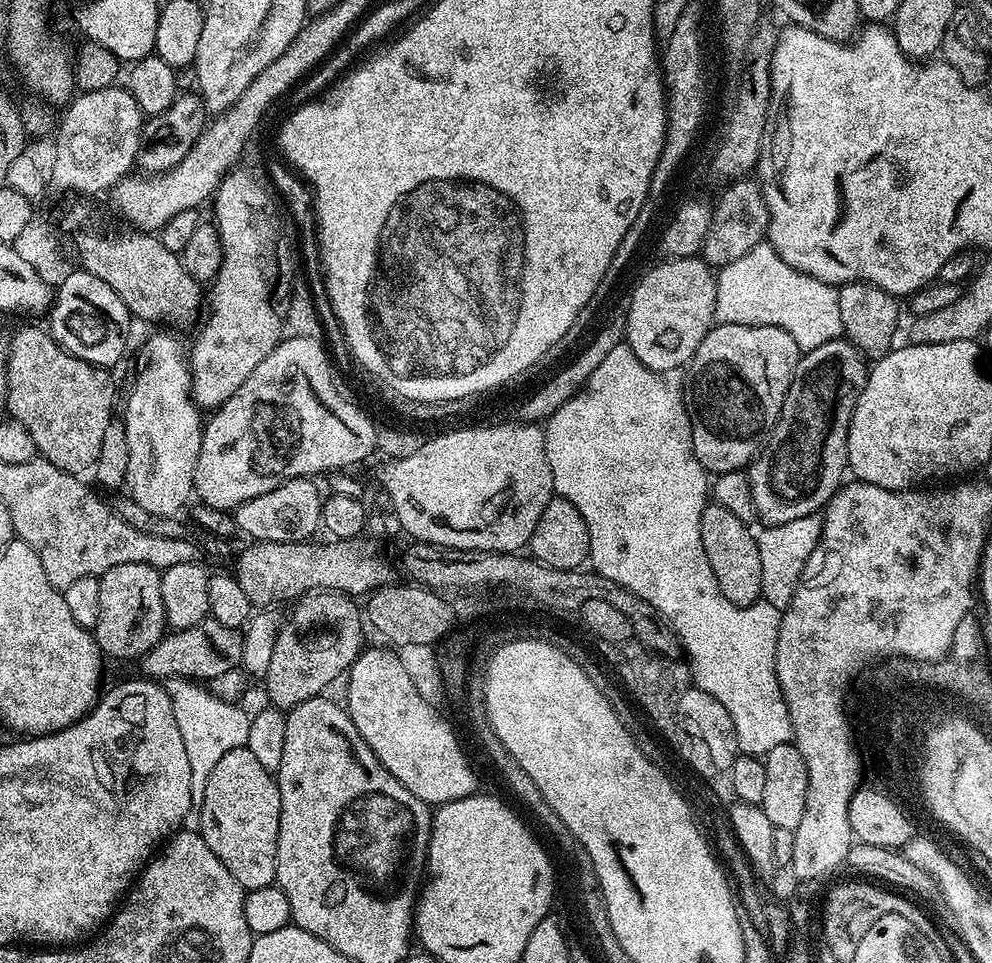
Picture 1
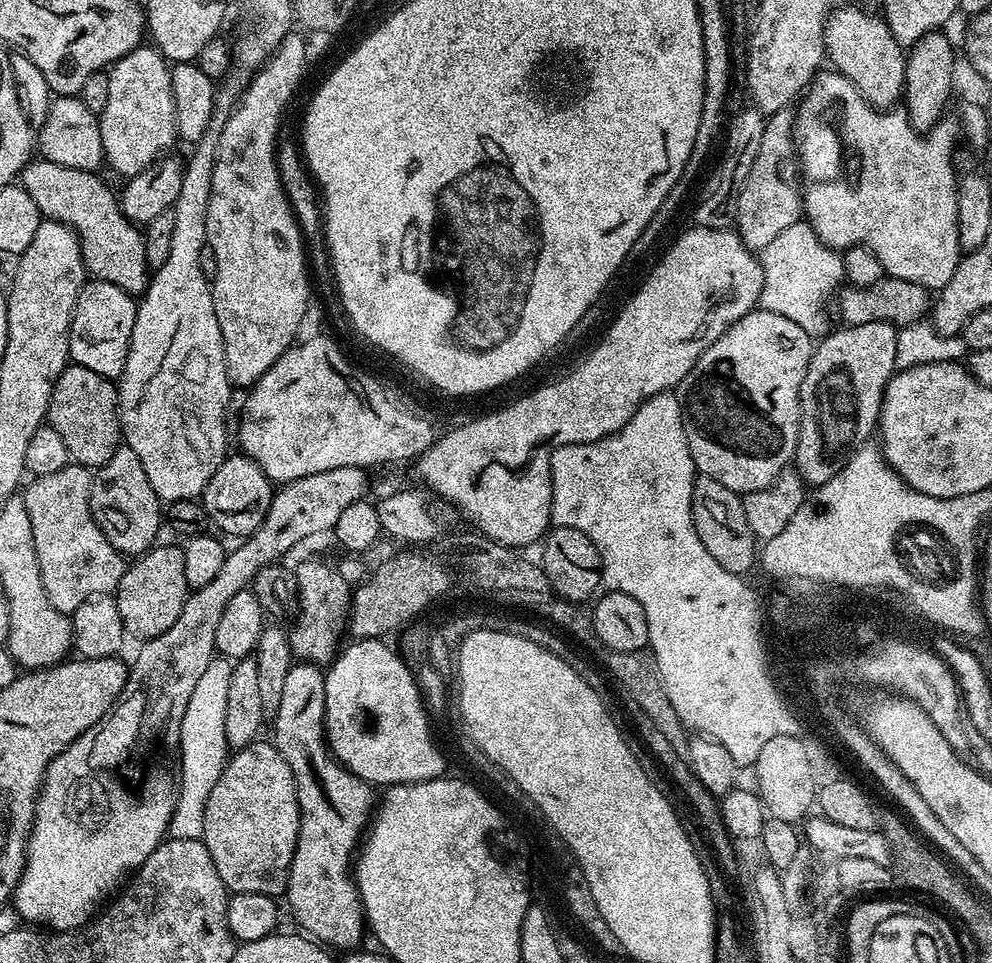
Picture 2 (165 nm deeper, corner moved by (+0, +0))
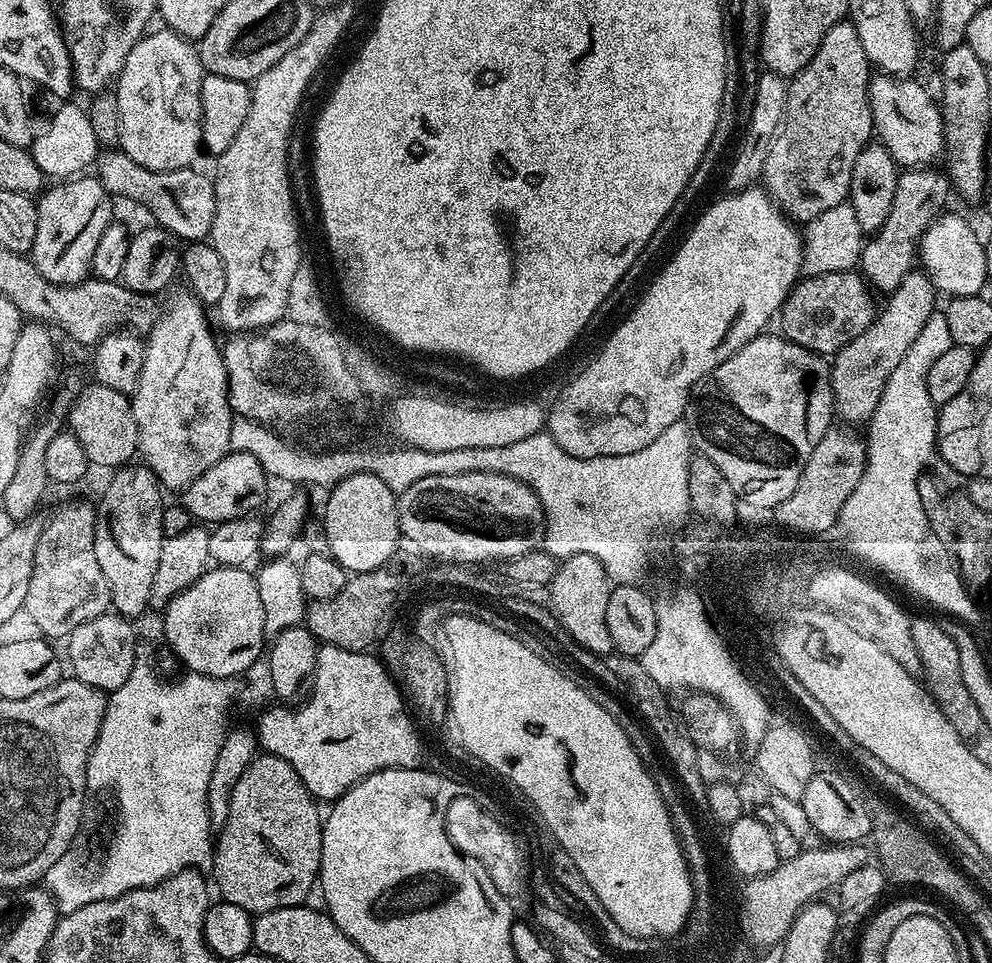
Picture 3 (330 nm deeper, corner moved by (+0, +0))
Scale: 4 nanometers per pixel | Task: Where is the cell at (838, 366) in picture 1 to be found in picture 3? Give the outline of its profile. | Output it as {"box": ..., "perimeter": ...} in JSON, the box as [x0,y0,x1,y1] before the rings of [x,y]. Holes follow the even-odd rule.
{"box":[830,270,938,426],"perimeter":[[[923,270],[908,272],[906,278],[902,278],[900,287],[894,289],[885,299],[888,301],[885,304],[883,301],[872,324],[866,326],[866,330],[862,330],[862,334],[858,334],[858,338],[846,342],[846,346],[842,346],[831,357],[830,375],[834,412],[839,419],[841,416],[845,420],[845,422],[843,421],[845,425],[860,424],[860,426],[864,426],[871,420],[874,410],[878,406],[878,398],[882,398],[882,390],[886,390],[886,382],[890,378],[890,374],[894,374],[894,366],[898,366],[898,362],[902,362],[906,350],[910,350],[914,338],[918,338],[918,333],[922,331],[922,326],[926,326],[926,318],[930,318],[930,314],[937,307],[936,299],[938,299],[938,293],[932,287],[932,279],[928,277],[927,272]]]}

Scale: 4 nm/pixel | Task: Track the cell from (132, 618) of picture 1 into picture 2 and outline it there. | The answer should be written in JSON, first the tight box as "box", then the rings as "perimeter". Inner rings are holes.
{"box":[116,544,189,642],"perimeter":[[[172,544],[165,548],[153,546],[142,556],[137,556],[125,567],[122,582],[118,582],[116,605],[118,614],[122,614],[122,626],[129,637],[137,636],[143,642],[162,634],[162,630],[170,630],[178,614],[182,614],[182,606],[189,594],[186,582],[186,562],[184,549]]]}

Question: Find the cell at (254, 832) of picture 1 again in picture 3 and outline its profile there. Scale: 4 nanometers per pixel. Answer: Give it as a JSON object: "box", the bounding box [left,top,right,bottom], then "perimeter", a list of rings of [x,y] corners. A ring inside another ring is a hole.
{"box":[210,754,322,914],"perimeter":[[[271,754],[257,755],[256,759],[250,762],[250,766],[246,770],[246,774],[242,774],[242,778],[238,778],[238,786],[234,786],[234,794],[230,798],[230,814],[226,818],[226,826],[218,833],[214,840],[214,855],[212,857],[212,867],[210,869],[211,879],[214,881],[214,888],[220,891],[218,894],[220,900],[226,902],[234,902],[234,906],[242,906],[242,910],[259,914],[262,912],[273,912],[279,908],[299,908],[305,903],[304,900],[318,884],[320,874],[320,863],[322,862],[322,812],[319,812],[317,801],[306,790],[306,786],[302,782],[302,778],[298,778],[298,774],[294,770],[294,766],[290,766],[290,762],[286,762],[282,758]]]}

